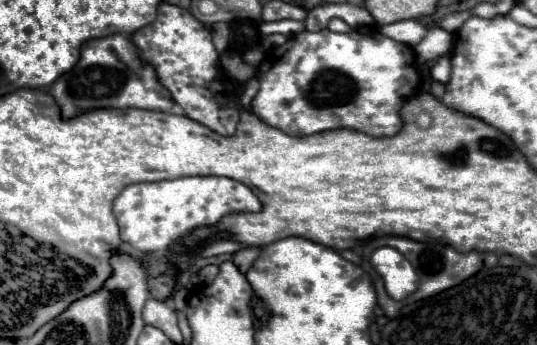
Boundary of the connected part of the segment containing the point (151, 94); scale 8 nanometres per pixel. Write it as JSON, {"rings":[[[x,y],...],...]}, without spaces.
{"rings":[[[120,35],[104,37],[104,39],[90,39],[84,43],[80,51],[80,61],[74,69],[58,77],[50,87],[48,95],[54,97],[56,105],[60,107],[62,119],[72,119],[80,113],[94,111],[94,109],[154,109],[154,111],[168,111],[174,103],[168,97],[168,91],[160,87],[158,79],[154,85],[154,69],[134,59],[132,43]]]}

